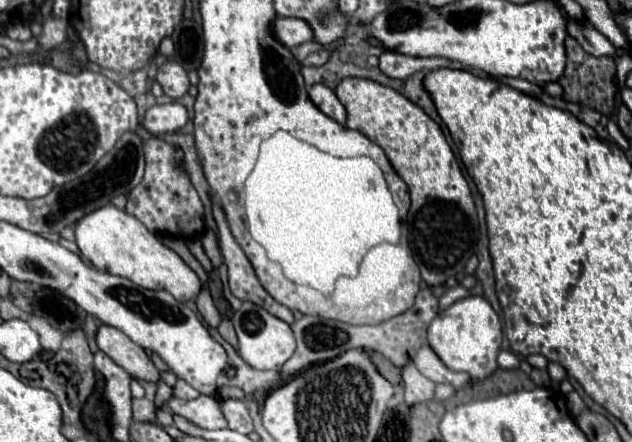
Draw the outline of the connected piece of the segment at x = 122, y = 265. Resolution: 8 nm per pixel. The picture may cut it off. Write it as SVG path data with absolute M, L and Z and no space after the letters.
M109 204L101 206L87 216L83 216L75 224L75 242L81 254L97 268L107 270L115 276L125 276L133 280L141 288L149 290L167 290L177 300L187 302L193 300L199 290L201 282L197 274L167 246L163 246L155 234L151 234L135 216L127 214L125 210Z

